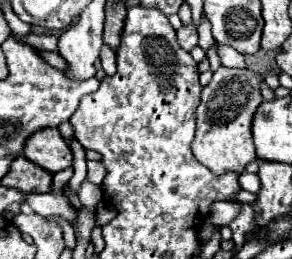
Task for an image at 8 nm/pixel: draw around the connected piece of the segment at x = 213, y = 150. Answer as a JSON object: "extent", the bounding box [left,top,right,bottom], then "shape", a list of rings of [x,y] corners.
{"extent":[191,67,263,175],"shape":[[[219,67],[213,73],[213,79],[201,93],[201,103],[197,107],[197,133],[191,143],[193,155],[215,175],[223,171],[237,171],[243,173],[245,165],[253,161],[255,145],[251,139],[251,123],[253,115],[263,103],[261,97],[261,83],[263,77],[251,69],[231,69]]]}

